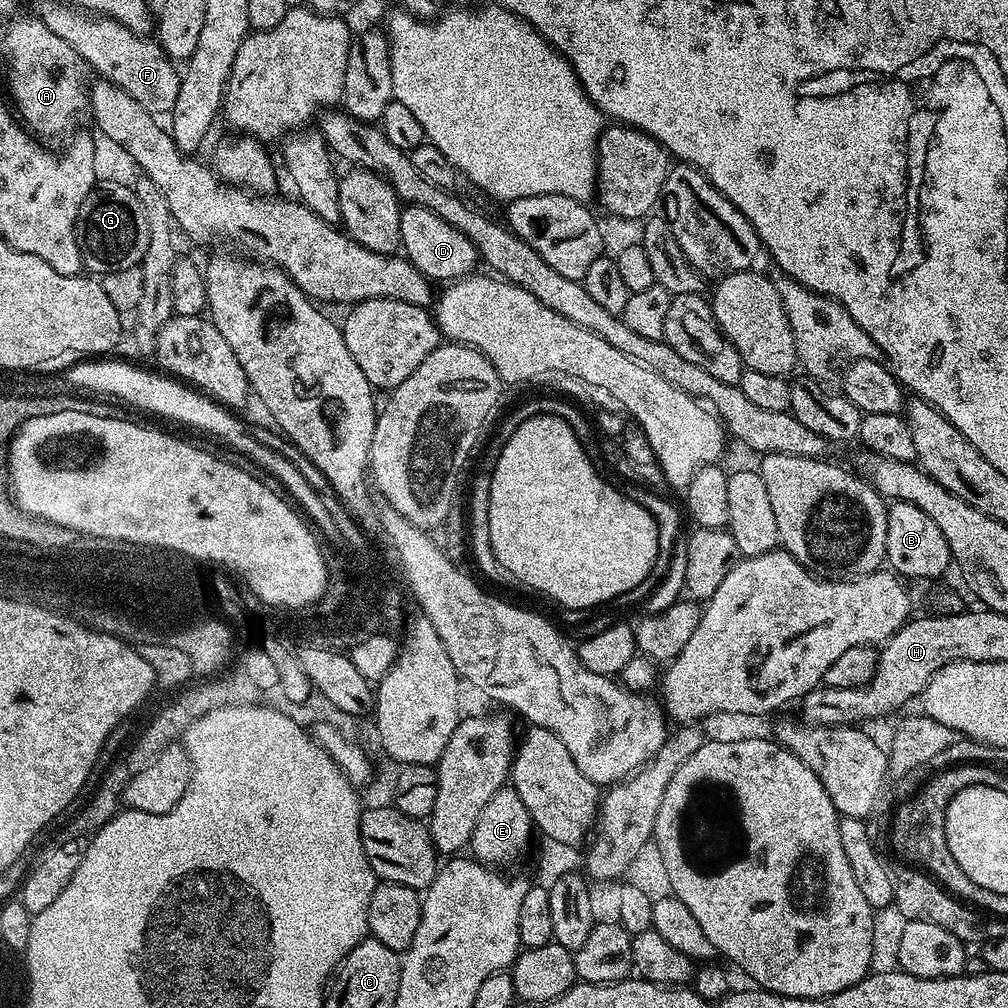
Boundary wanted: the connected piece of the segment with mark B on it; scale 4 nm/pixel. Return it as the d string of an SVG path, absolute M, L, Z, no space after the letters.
M897 500L888 504L884 558L891 571L909 581L932 580L935 576L942 575L952 564L946 534L942 534L942 530L938 530L938 526L934 526L934 521L927 514L922 514L922 510L918 510L918 506L905 500Z

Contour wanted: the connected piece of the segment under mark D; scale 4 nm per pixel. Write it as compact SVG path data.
M407 205L401 209L400 243L405 257L419 272L434 282L450 282L471 275L480 260L476 247L464 234L433 211L416 205Z

